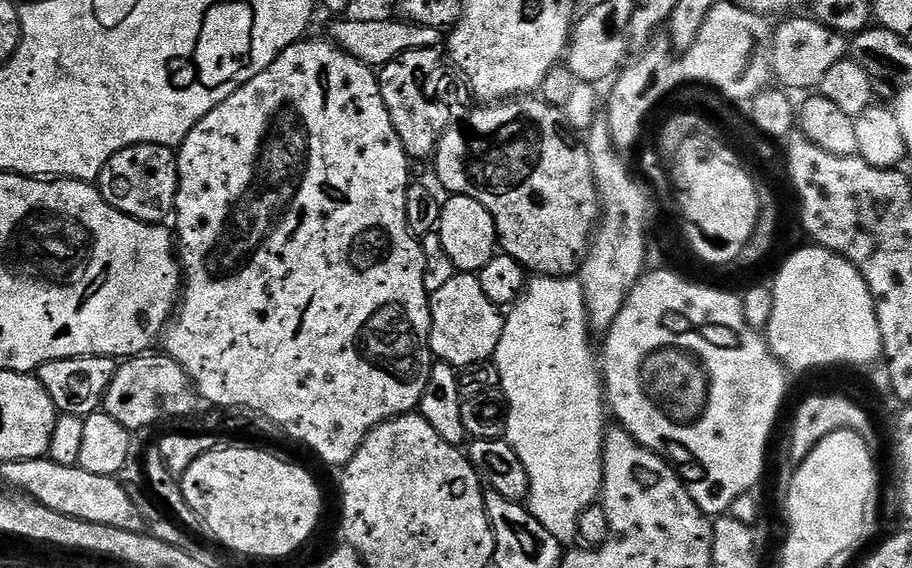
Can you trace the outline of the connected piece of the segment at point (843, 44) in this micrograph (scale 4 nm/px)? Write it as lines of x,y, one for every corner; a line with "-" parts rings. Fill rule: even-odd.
804,15
805,17
795,16
781,19
784,21
777,28
775,25
774,31
771,33
772,75
779,87
791,90
793,93
808,94
819,89
826,74
830,74
830,69
838,66
838,62
842,62
849,55
850,40
849,37
822,26
822,22
811,19
807,15
-
792,18
793,20
788,20

